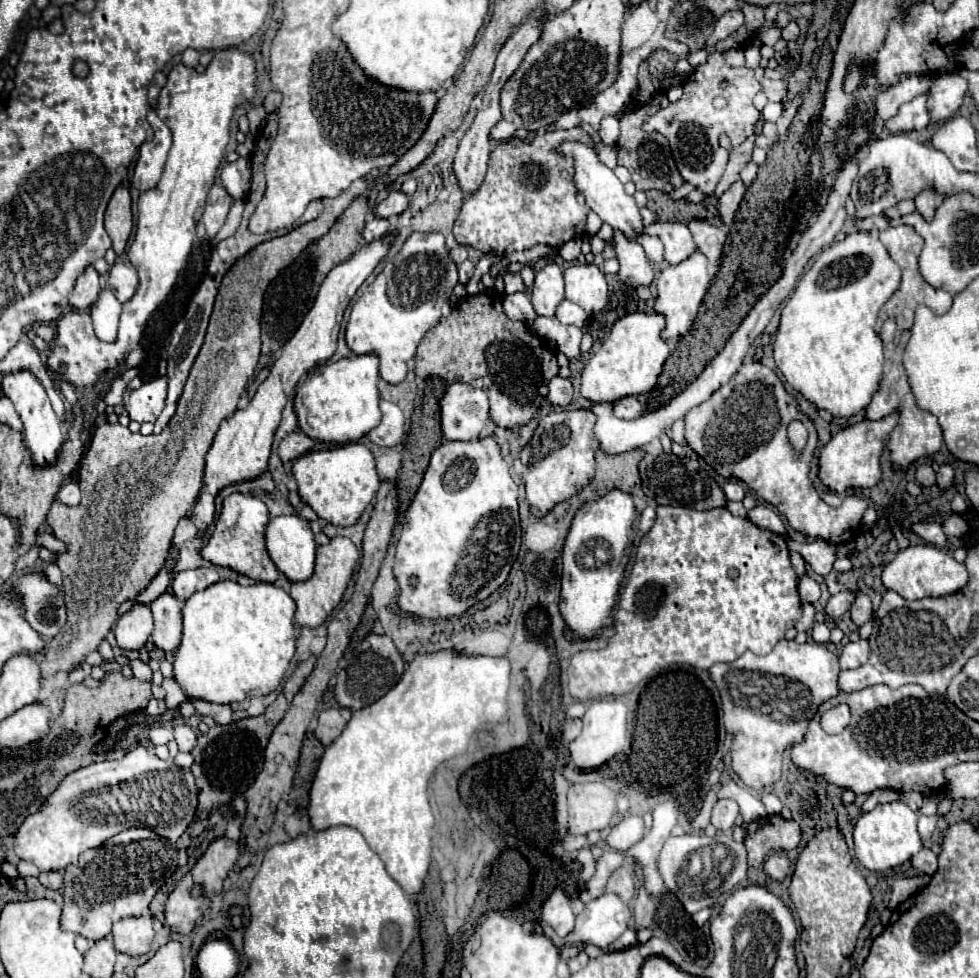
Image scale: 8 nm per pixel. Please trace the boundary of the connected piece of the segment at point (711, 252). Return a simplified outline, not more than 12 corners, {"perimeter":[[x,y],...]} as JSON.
{"perimeter":[[688,222],[700,252],[720,268],[728,234],[708,222]]}

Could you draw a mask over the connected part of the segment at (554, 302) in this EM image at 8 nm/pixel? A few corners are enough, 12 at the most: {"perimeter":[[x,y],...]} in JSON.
{"perimeter":[[550,262],[536,272],[532,306],[554,316],[564,300],[562,270]]}

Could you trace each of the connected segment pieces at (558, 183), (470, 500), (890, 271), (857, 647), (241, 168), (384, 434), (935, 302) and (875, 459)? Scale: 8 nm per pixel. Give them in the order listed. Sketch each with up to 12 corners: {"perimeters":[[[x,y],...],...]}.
{"perimeters":[[[512,138],[464,198],[454,238],[482,254],[586,234],[562,140]],[[494,438],[444,442],[404,514],[400,612],[462,616],[522,536]],[[876,234],[822,250],[774,360],[832,416],[882,378],[880,308],[900,268]],[[868,640],[848,642],[840,652],[840,668],[852,670],[866,664]],[[238,158],[222,168],[222,184],[232,198],[246,198],[250,164]],[[380,400],[382,422],[368,432],[378,446],[404,438],[402,410]],[[932,288],[932,310],[944,314],[952,306],[952,296]],[[898,414],[844,428],[822,446],[818,478],[836,494],[876,486]]]}

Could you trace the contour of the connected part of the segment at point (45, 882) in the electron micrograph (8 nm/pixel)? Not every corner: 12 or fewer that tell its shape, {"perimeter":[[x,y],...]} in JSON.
{"perimeter":[[42,872],[40,884],[50,890],[62,888],[60,872]]}

